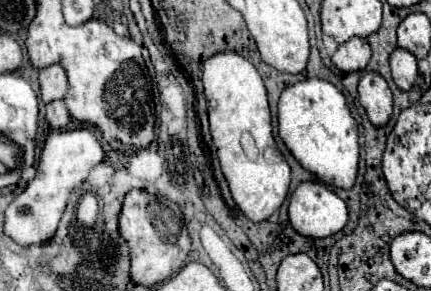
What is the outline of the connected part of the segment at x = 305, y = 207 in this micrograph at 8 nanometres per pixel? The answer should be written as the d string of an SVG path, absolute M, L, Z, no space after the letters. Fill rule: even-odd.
M301 182L289 200L291 226L311 238L325 238L343 230L349 220L347 204L321 182Z

